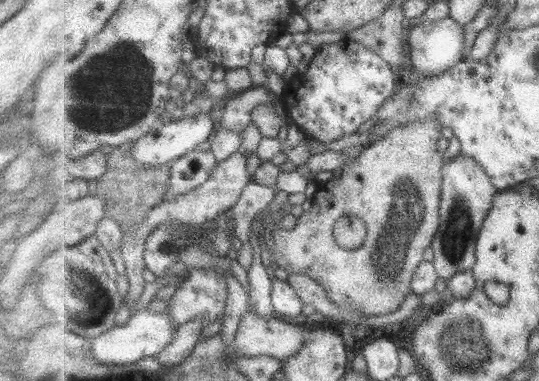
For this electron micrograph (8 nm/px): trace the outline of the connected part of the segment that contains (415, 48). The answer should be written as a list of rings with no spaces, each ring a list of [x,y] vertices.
[[[451,16],[442,20],[426,21],[412,28],[408,28],[407,50],[413,71],[422,76],[439,76],[450,70],[460,61],[465,60],[463,52],[465,49],[464,26],[458,24]]]

